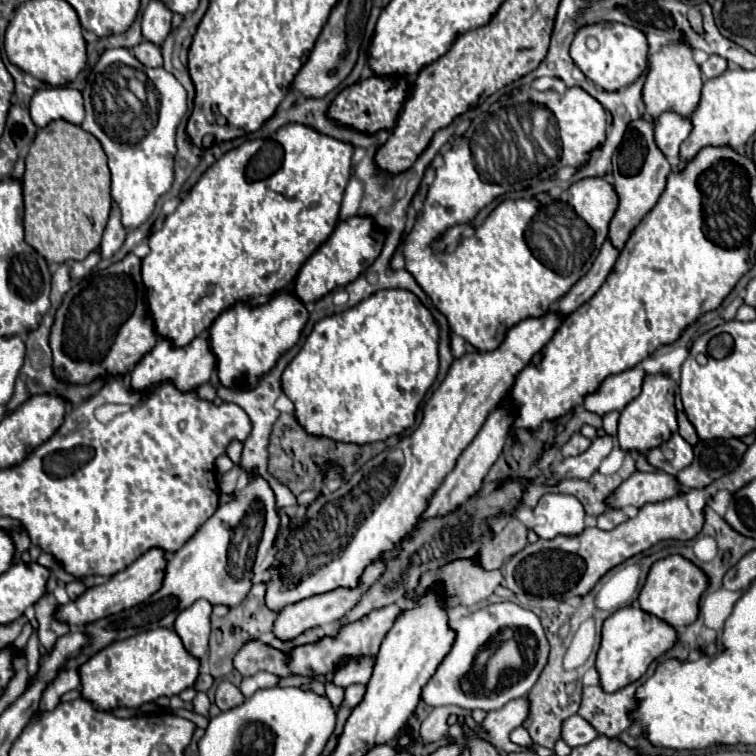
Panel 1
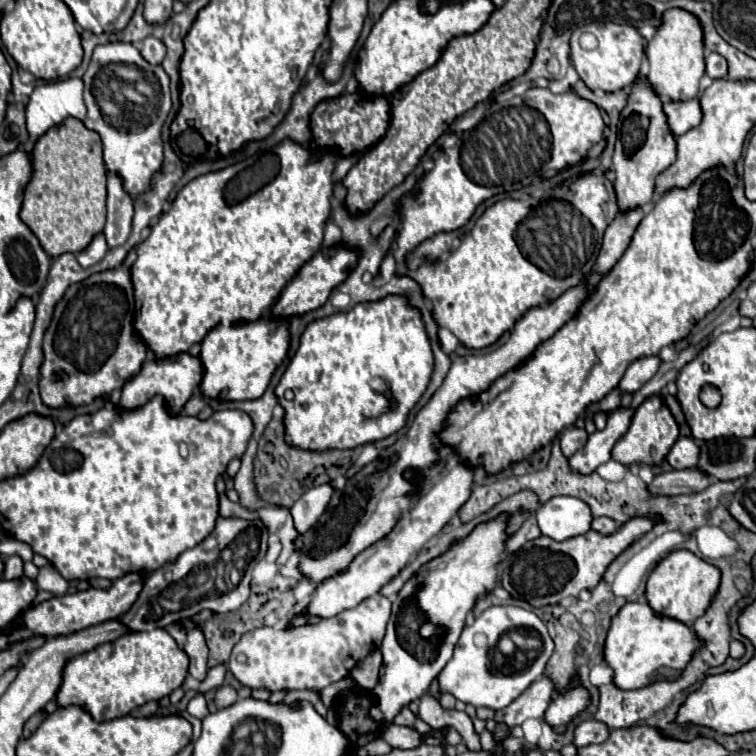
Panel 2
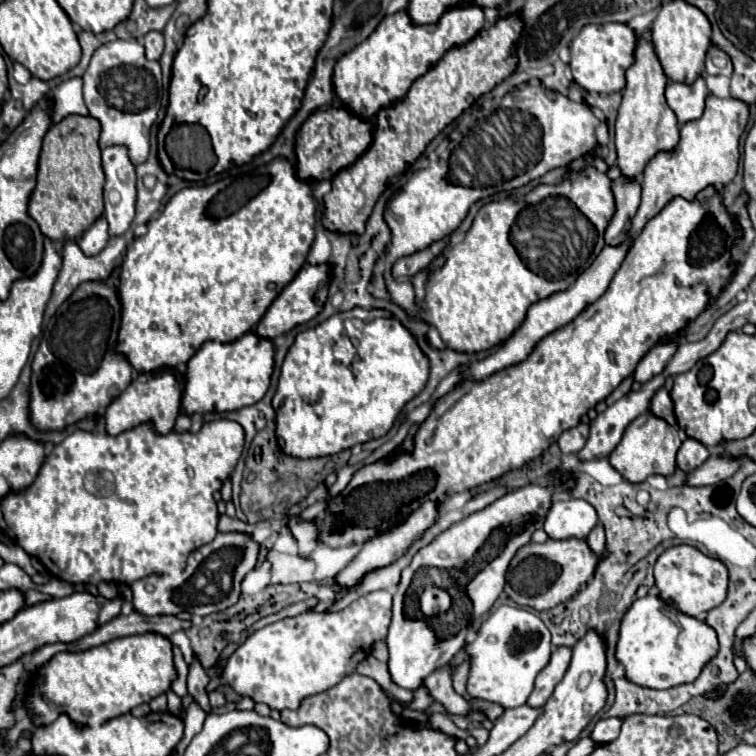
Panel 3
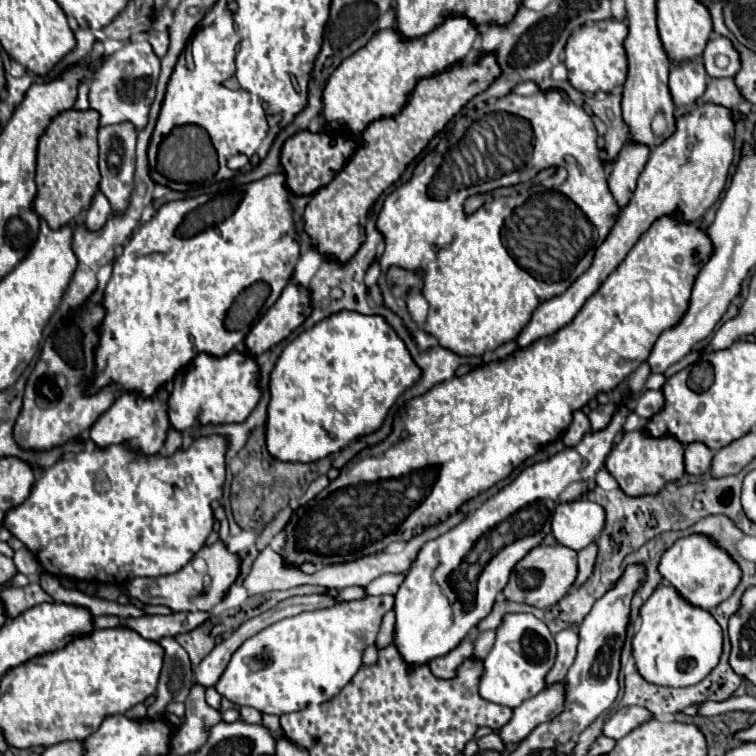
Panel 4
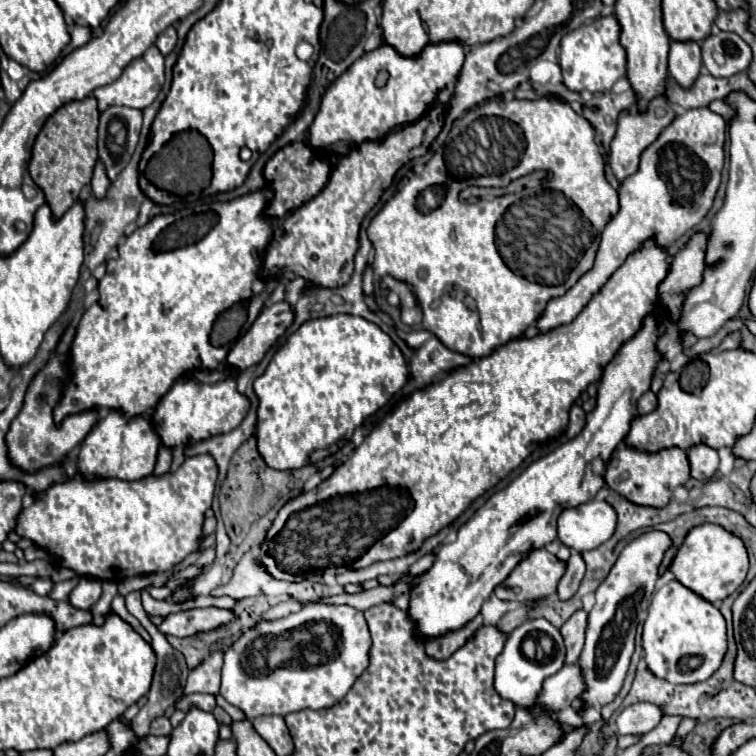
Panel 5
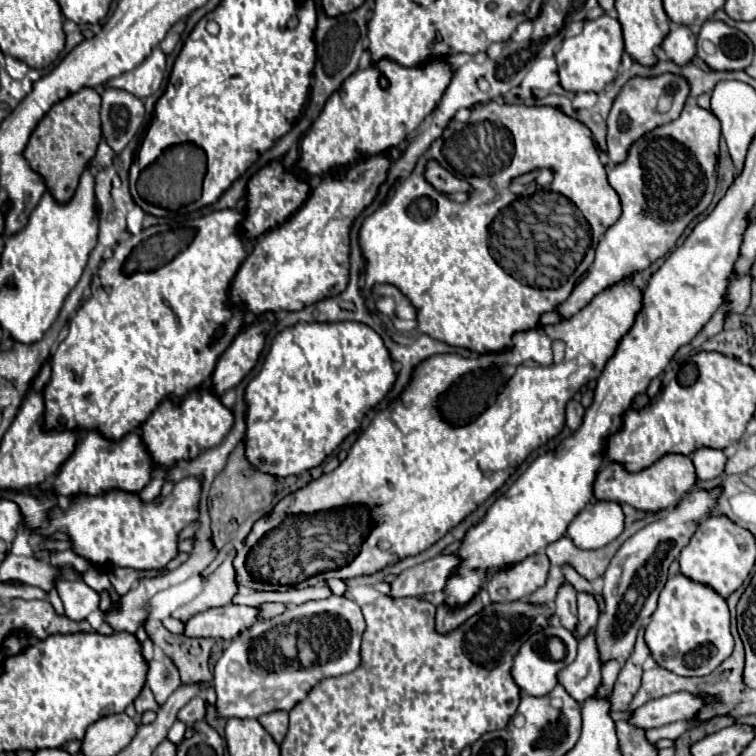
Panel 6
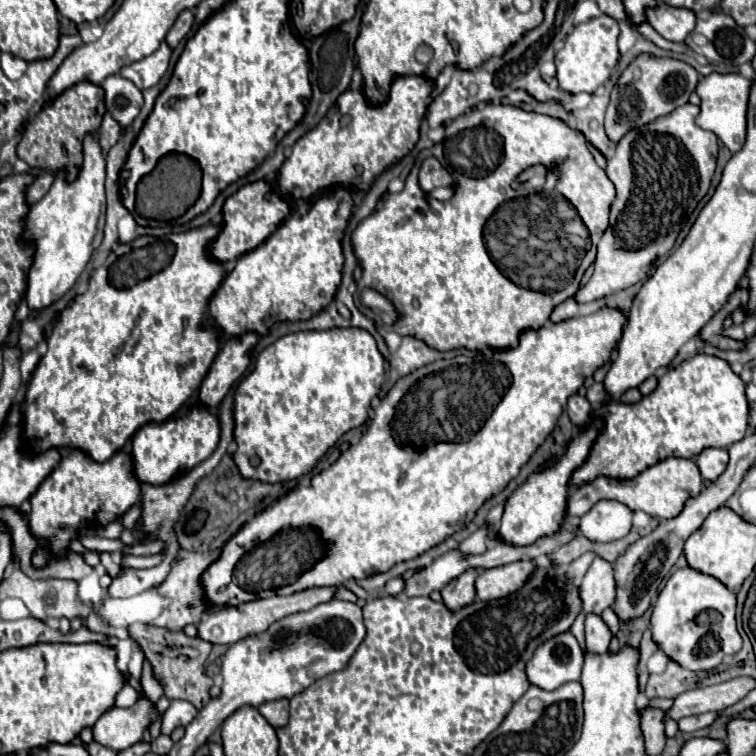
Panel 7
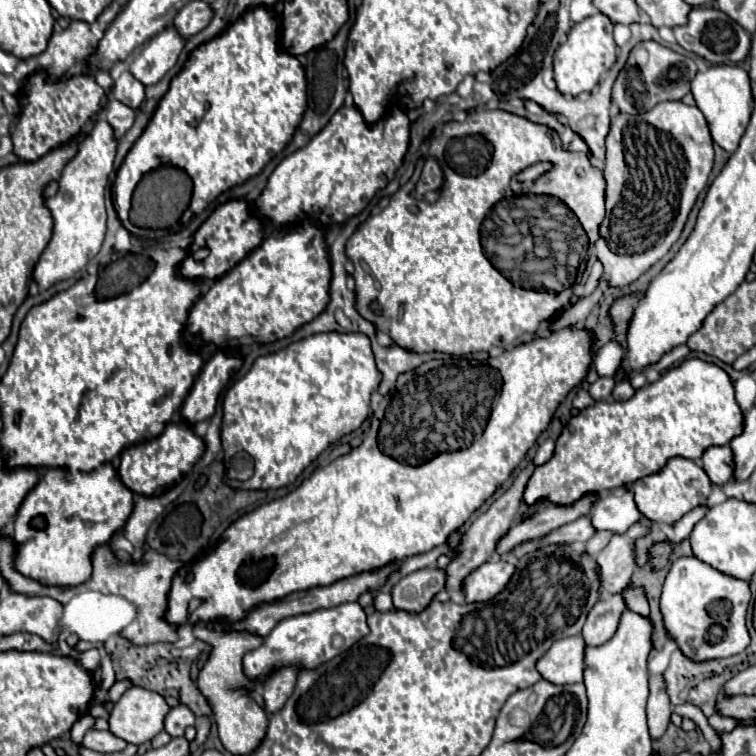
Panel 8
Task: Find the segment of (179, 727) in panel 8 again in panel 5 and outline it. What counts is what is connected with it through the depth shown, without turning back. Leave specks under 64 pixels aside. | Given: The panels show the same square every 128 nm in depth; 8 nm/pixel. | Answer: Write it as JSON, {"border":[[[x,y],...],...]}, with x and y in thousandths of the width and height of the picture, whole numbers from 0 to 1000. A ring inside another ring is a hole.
{"border":[[[251,918],[251,921],[243,921],[238,929],[222,937],[218,947],[225,950],[233,939],[249,942],[249,939],[254,939],[254,937],[262,937],[262,939],[270,939],[270,942],[280,942],[283,934],[286,934],[283,921],[278,921],[278,918]]]}

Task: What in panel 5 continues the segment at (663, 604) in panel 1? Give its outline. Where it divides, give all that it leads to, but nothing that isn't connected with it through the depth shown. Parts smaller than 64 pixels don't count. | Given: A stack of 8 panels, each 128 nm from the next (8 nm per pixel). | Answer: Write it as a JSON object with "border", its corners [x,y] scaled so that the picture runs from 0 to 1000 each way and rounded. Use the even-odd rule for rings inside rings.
{"border":[[[929,693],[907,706],[902,722],[889,741],[886,754],[892,757],[894,767],[902,770],[907,778],[918,780],[937,796],[950,796],[966,788],[987,767],[989,749],[992,741],[981,712],[958,701],[950,693]]]}

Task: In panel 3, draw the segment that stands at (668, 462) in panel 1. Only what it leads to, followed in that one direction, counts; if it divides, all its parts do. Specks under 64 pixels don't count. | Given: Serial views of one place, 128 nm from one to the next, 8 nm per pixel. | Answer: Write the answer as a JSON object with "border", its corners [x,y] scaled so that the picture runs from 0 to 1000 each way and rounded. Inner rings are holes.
{"border":[[[907,579],[897,595],[897,603],[894,603],[894,611],[897,611],[897,619],[905,622],[905,624],[915,624],[921,619],[926,619],[934,608],[937,608],[939,598],[931,587],[926,587],[923,582],[915,582],[915,579]]]}

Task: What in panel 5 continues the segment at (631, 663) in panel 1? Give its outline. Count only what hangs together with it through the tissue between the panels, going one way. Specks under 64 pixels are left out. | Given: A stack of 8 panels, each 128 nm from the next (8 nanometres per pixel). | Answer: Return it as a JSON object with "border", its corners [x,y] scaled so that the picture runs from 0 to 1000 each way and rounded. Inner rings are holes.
{"border":[[[889,767],[870,778],[862,791],[852,823],[849,857],[852,873],[868,894],[889,905],[929,902],[952,884],[960,865],[960,820],[942,796],[926,791],[897,767]]]}

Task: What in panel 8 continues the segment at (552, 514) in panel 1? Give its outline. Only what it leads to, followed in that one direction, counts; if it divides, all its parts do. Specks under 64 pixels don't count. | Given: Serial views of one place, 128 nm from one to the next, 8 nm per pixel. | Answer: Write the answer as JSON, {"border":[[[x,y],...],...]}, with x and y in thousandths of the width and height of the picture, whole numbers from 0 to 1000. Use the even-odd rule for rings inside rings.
{"border":[[[820,646],[802,651],[786,667],[783,696],[788,701],[810,701],[815,706],[828,704],[839,690],[849,685],[839,653],[833,646]]]}

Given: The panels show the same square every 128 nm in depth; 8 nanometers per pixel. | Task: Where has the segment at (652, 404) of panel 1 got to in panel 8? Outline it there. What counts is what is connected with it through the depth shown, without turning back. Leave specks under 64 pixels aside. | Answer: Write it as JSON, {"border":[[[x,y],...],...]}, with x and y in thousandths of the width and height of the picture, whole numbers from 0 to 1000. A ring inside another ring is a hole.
{"border":[[[886,606],[878,622],[870,627],[854,630],[841,635],[836,643],[839,661],[844,667],[844,675],[868,693],[894,693],[910,675],[918,675],[921,669],[931,669],[937,664],[937,656],[942,651],[942,638],[937,627],[915,608],[910,606]],[[778,653],[775,659],[759,664],[757,669],[735,669],[735,667],[720,667],[706,675],[693,688],[685,688],[675,696],[672,706],[661,712],[656,722],[659,735],[669,735],[677,730],[677,722],[688,722],[688,717],[701,717],[701,714],[714,714],[720,706],[728,706],[730,701],[778,680],[783,667],[788,664],[786,653]]]}

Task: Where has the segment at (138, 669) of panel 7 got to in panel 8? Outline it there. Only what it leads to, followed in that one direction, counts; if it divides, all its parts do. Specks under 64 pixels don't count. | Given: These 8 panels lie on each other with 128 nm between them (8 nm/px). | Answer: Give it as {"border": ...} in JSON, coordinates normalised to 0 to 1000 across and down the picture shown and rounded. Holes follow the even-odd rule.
{"border":[[[175,907],[151,931],[143,955],[156,976],[185,987],[217,966],[222,942],[225,934],[212,918]]]}

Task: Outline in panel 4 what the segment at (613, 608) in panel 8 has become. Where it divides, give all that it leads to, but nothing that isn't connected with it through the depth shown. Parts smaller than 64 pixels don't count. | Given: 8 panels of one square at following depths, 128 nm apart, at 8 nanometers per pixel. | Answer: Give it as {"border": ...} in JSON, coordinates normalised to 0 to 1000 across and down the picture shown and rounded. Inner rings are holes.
{"border":[[[733,902],[722,907],[714,918],[693,926],[680,937],[677,952],[661,966],[661,976],[669,984],[693,979],[714,955],[728,955],[746,939],[746,902]]]}

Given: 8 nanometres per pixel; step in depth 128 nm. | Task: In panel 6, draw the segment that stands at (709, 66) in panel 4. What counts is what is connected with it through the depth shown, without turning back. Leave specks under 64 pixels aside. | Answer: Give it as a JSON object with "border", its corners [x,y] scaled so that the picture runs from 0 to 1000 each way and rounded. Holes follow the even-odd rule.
{"border":[[[944,24],[929,32],[921,60],[922,74],[942,93],[984,93],[997,74],[997,61],[987,45]]]}

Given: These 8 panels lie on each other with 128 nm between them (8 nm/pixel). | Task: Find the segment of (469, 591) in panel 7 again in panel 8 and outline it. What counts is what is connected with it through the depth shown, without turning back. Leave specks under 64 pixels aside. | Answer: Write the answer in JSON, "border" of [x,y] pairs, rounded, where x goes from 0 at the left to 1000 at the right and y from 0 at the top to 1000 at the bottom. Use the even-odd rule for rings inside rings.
{"border":[[[701,611],[696,619],[690,619],[688,627],[680,632],[677,643],[675,643],[659,661],[653,661],[653,667],[646,672],[646,677],[635,680],[635,683],[622,693],[622,698],[616,701],[614,714],[611,714],[611,720],[608,720],[608,725],[606,725],[606,733],[608,733],[608,735],[606,735],[601,743],[595,743],[593,751],[590,751],[590,762],[593,762],[590,778],[593,778],[593,780],[611,783],[611,767],[614,767],[614,762],[616,762],[619,757],[624,757],[627,751],[632,751],[635,746],[640,746],[643,741],[653,738],[656,717],[661,714],[661,709],[667,709],[667,706],[672,704],[672,698],[677,696],[677,688],[680,688],[683,677],[688,675],[688,669],[693,669],[693,664],[690,664],[690,651],[693,651],[693,643],[696,643],[696,638],[698,638],[698,632],[701,632],[704,624],[706,624],[706,611]]]}

